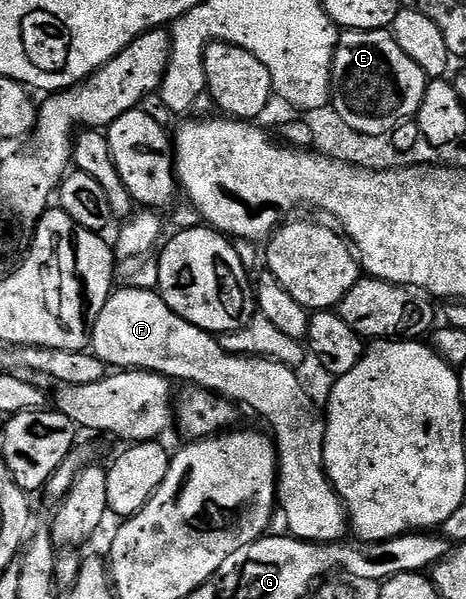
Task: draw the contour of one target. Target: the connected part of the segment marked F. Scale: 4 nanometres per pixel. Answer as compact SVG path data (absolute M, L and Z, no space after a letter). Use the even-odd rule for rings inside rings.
M142 287L115 290L106 300L104 309L94 322L92 353L110 369L137 369L165 375L171 381L183 379L183 384L214 391L235 405L251 407L262 419L270 422L275 447L278 448L278 502L280 519L286 522L285 530L293 538L306 543L336 543L348 535L348 516L342 499L326 476L324 463L324 437L326 424L323 412L314 404L304 384L298 380L295 368L256 355L234 355L222 348L221 342L210 332L184 321L163 301L157 290L145 291Z

